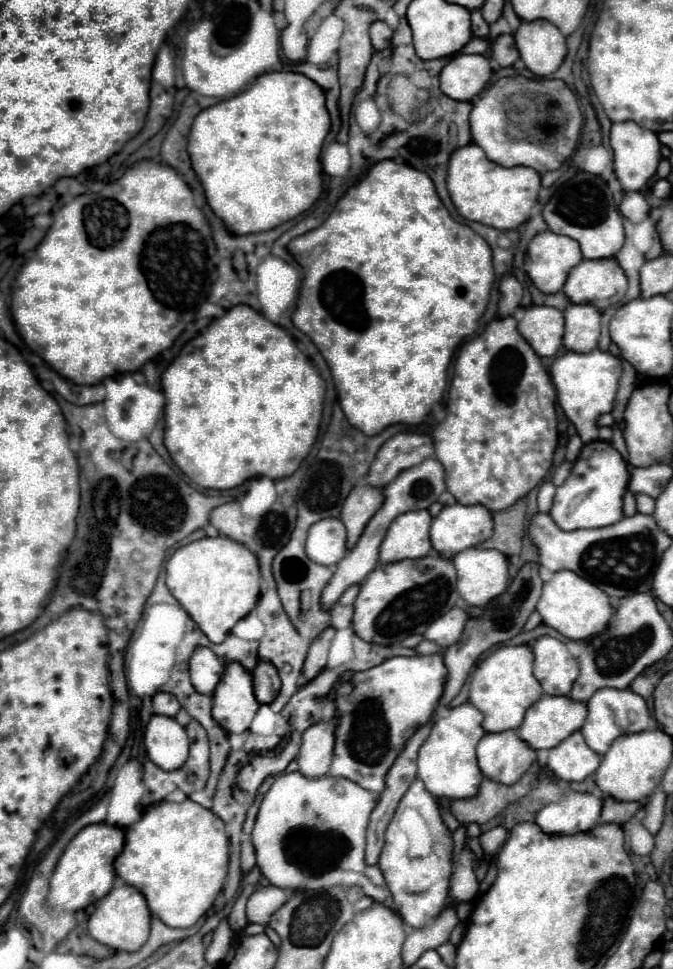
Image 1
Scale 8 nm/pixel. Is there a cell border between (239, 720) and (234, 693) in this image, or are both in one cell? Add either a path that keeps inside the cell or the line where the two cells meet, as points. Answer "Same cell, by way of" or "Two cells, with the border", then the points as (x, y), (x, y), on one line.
Same cell, by way of (231, 713)

